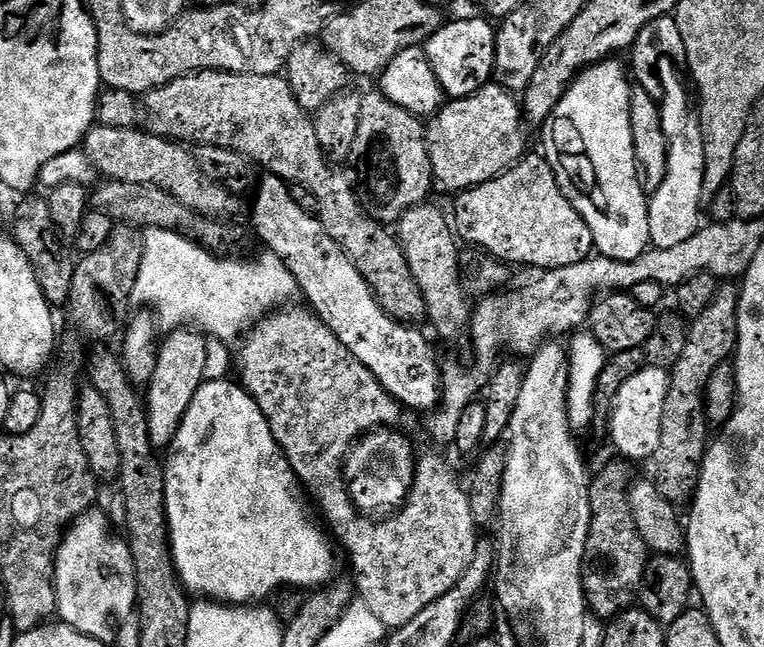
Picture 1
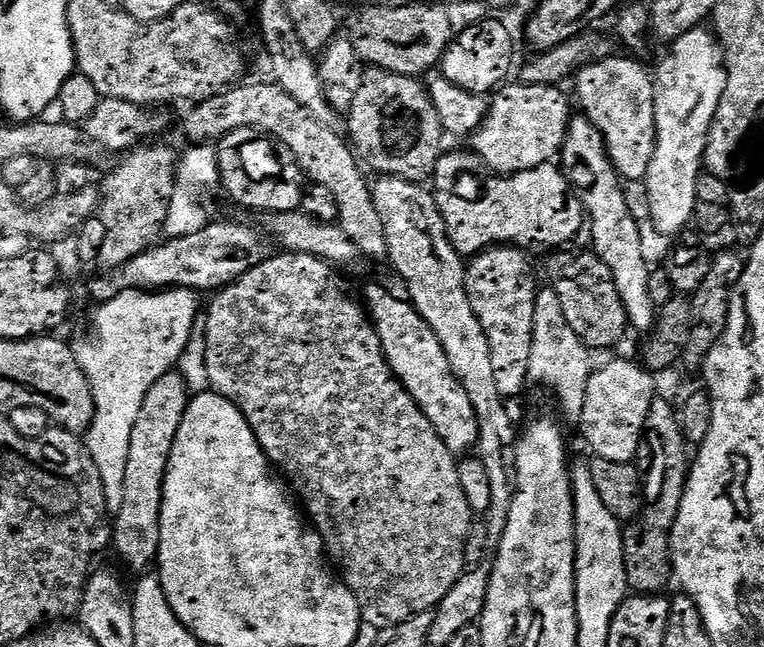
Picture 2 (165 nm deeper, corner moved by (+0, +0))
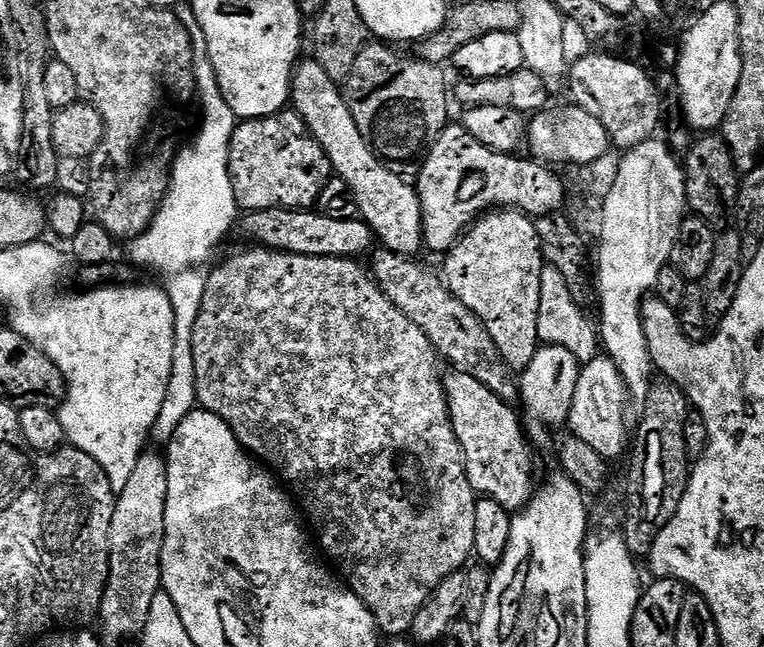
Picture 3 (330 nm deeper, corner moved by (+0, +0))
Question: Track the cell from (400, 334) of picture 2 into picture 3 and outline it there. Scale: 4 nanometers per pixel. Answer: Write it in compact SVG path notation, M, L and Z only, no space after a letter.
M453 371L451 375L443 377L444 393L448 399L448 413L454 434L464 455L464 469L470 486L481 497L498 502L498 506L515 514L527 506L534 491L534 448L526 435L525 425L518 412L516 417L513 405L499 400L493 392L486 390L478 378L470 378L466 373L458 371Z

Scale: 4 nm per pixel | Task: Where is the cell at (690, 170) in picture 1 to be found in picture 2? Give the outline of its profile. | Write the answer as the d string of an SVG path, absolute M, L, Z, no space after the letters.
M701 26L690 30L686 34L682 34L682 38L671 41L668 57L661 62L657 68L654 68L654 122L656 123L656 149L654 150L654 158L650 162L650 170L646 177L646 185L648 184L648 212L652 215L652 224L664 236L672 236L675 232L683 230L687 224L693 223L692 215L694 214L694 198L696 197L696 187L698 186L698 178L702 175L702 161L704 159L704 151L706 150L706 142L708 135L712 129L714 122L714 114L718 114L718 102L722 102L722 94L726 90L726 78L728 72L724 68L724 52L720 48L720 42L716 39L715 31L709 30L707 27Z

